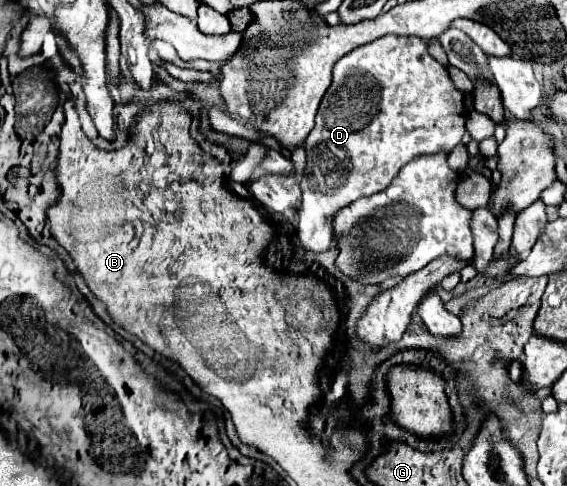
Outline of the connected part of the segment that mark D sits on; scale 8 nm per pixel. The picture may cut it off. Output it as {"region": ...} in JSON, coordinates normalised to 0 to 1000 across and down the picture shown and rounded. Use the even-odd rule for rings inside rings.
{"region":[[[677,74],[677,78],[667,78],[653,91],[642,91],[642,95],[631,95],[628,103],[614,107],[610,115],[603,115],[593,136],[589,136],[589,165],[582,173],[582,181],[575,185],[568,210],[564,210],[564,222],[561,222],[561,235],[557,235],[557,259],[550,263],[550,272],[543,276],[543,284],[536,288],[536,305],[540,305],[540,317],[543,317],[543,333],[540,333],[540,346],[536,346],[536,366],[533,366],[533,428],[526,432],[526,494],[533,502],[536,514],[547,514],[547,519],[571,519],[578,514],[582,498],[586,498],[586,486],[589,486],[589,473],[586,473],[586,453],[589,444],[596,440],[596,432],[603,432],[607,424],[614,424],[617,416],[638,407],[638,403],[656,403],[663,395],[674,395],[688,370],[702,358],[702,346],[709,346],[709,337],[716,337],[720,329],[727,329],[730,321],[737,317],[751,317],[751,313],[797,313],[797,305],[815,288],[815,276],[818,276],[818,251],[822,251],[822,226],[818,226],[818,193],[811,185],[801,181],[787,140],[769,128],[755,103],[751,103],[751,86],[744,78],[702,78],[702,74]]]}

